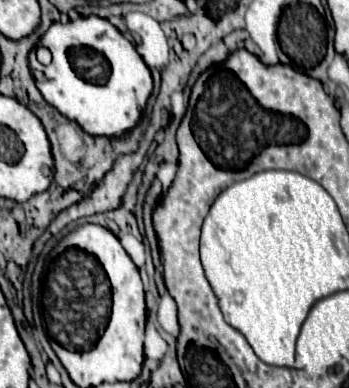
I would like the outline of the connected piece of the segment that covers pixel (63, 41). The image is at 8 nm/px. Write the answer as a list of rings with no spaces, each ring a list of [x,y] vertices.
[[[80,16],[78,20],[70,20],[66,24],[54,22],[40,38],[40,44],[52,52],[52,62],[48,66],[42,66],[36,60],[34,52],[30,52],[28,58],[32,76],[44,100],[62,112],[68,120],[76,120],[84,132],[92,132],[92,136],[122,136],[140,120],[146,100],[152,94],[152,74],[134,44],[128,42],[106,18]]]

